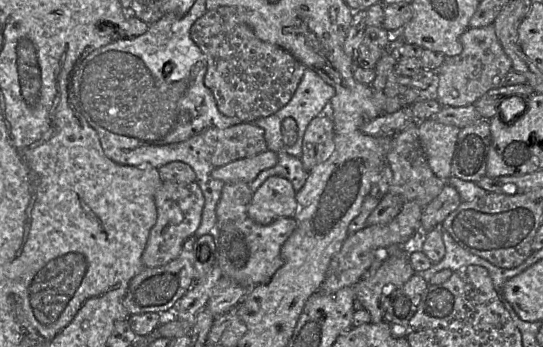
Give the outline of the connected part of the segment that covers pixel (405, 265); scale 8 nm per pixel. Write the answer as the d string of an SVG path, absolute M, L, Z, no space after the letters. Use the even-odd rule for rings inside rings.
M406 248L401 255L388 255L373 276L361 278L353 286L356 300L371 315L371 323L384 322L385 297L405 284L415 273Z

